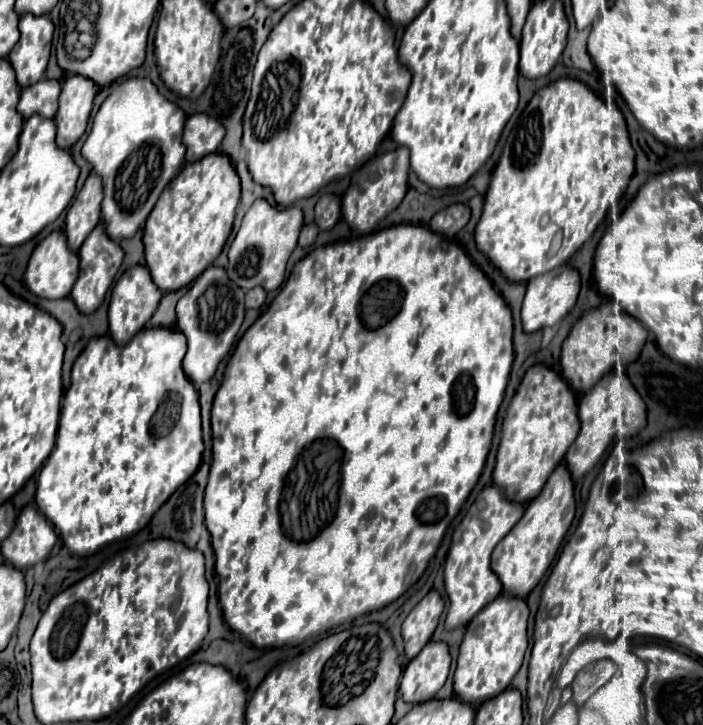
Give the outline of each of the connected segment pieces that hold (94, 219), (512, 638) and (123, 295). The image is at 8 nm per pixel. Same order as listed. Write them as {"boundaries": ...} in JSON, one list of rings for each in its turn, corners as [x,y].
{"boundaries":[[[[94,172],[86,178],[82,190],[74,196],[66,210],[66,238],[72,252],[78,252],[84,238],[100,222],[100,202],[102,202],[102,182]]],[[[502,592],[490,604],[486,604],[466,626],[458,664],[454,672],[454,694],[472,706],[480,706],[484,700],[506,690],[522,666],[524,652],[528,648],[528,606],[516,596]]],[[[132,266],[128,268],[120,280],[114,284],[112,288],[112,296],[110,296],[110,306],[108,306],[108,320],[110,320],[110,336],[114,338],[116,344],[126,344],[138,330],[142,330],[144,322],[154,314],[154,310],[158,308],[158,302],[162,298],[162,292],[158,290],[158,286],[152,282],[150,272],[146,266]]]]}

